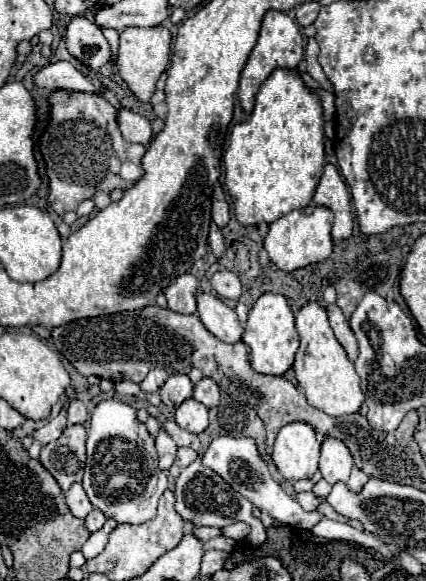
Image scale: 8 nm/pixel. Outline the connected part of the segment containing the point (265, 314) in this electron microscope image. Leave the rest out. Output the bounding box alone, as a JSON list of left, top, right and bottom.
[243,294,299,376]

